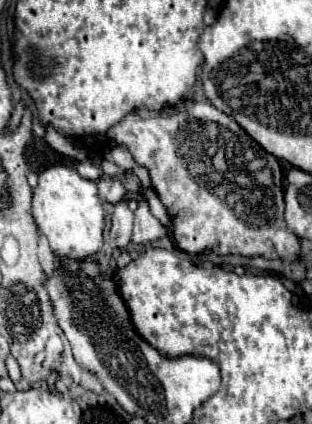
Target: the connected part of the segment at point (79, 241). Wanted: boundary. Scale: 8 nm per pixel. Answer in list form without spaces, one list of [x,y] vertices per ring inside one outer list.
[[[53,165],[39,175],[39,185],[33,189],[31,215],[39,231],[49,239],[51,251],[57,257],[83,261],[103,247],[103,205],[97,197],[95,181],[83,179],[75,169]]]

